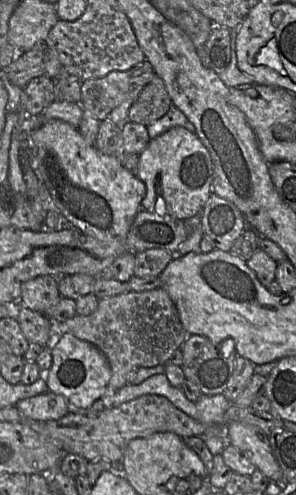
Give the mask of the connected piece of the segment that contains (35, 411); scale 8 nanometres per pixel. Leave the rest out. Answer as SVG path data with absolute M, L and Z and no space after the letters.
M53 392L23 399L16 404L16 408L29 418L43 421L59 420L69 412L85 410L72 407L64 396Z

